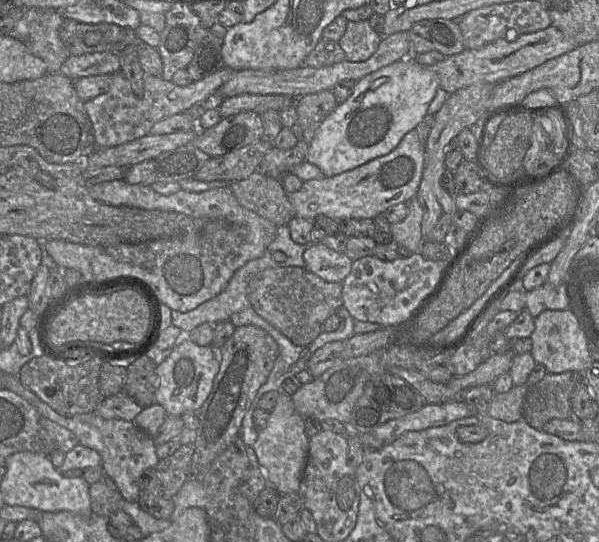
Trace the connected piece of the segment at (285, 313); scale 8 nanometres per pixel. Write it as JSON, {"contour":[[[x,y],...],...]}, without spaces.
{"contour":[[[296,266],[256,273],[249,281],[247,296],[255,312],[297,346],[313,342],[323,332],[327,317],[343,306],[342,283],[326,282],[306,268]]]}

